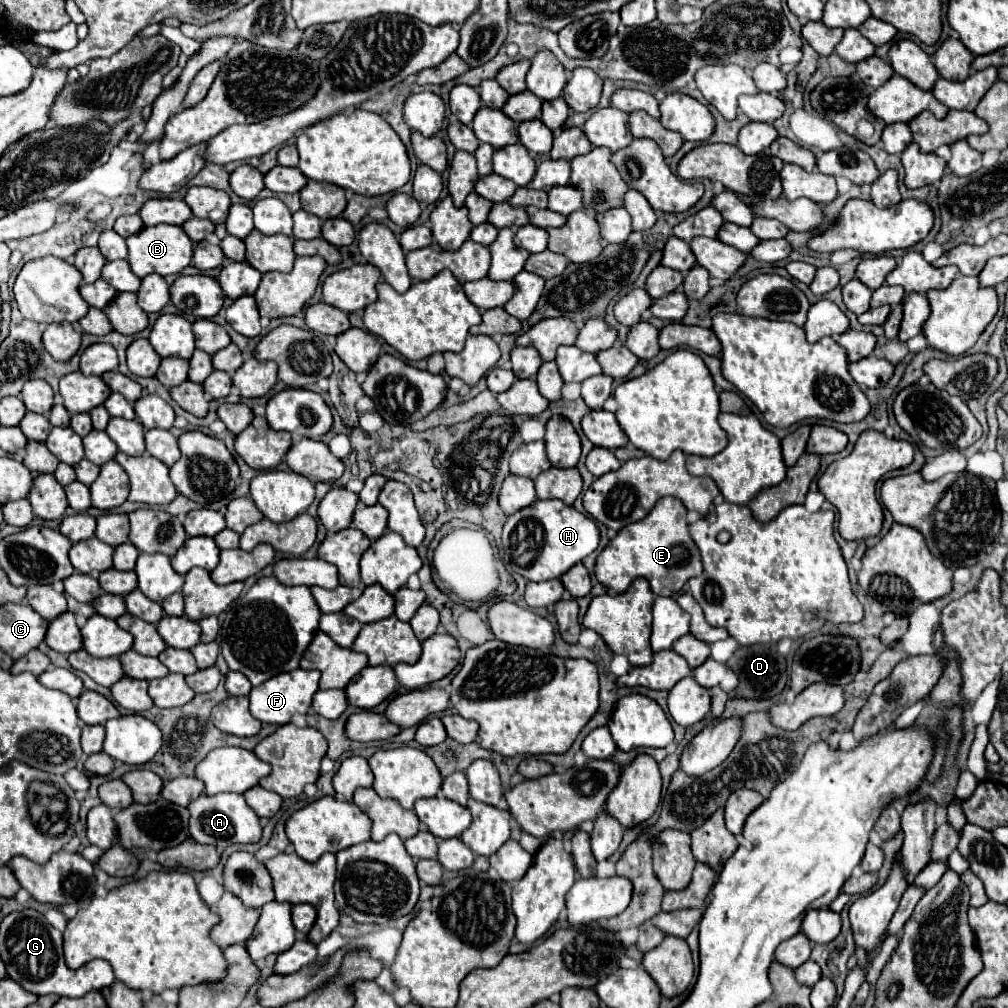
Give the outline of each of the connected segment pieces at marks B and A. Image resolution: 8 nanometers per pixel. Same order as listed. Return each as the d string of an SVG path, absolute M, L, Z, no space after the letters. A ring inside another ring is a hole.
M158 224L152 228L142 228L140 232L128 236L126 244L128 244L130 268L138 278L144 278L146 274L152 274L152 272L160 276L180 274L182 268L190 264L192 248L194 248L194 242L188 238L188 234L180 226L172 226L172 224Z
M200 794L188 806L190 810L190 836L200 844L212 844L216 850L224 850L230 844L248 844L258 842L262 836L260 818L248 808L242 794Z

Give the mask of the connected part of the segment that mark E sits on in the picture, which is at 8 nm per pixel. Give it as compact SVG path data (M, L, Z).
M672 496L660 498L646 518L624 526L616 538L598 554L594 574L598 582L616 592L624 592L636 578L646 578L656 596L674 596L684 584L702 572L700 550L688 532L686 506Z

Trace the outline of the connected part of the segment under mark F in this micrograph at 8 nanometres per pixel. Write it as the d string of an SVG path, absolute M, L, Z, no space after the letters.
M302 668L272 676L270 680L252 688L250 714L254 718L258 718L260 722L270 722L270 724L278 724L278 726L288 724L296 712L300 712L300 714L308 712L308 708L312 704L312 696L318 690L318 680L320 680L318 670L302 670Z

